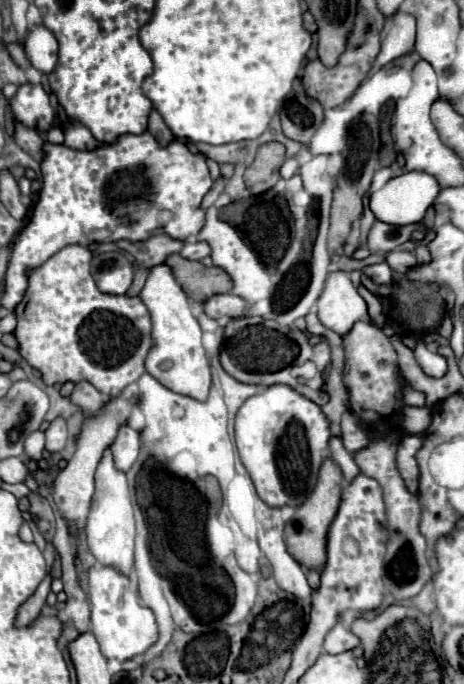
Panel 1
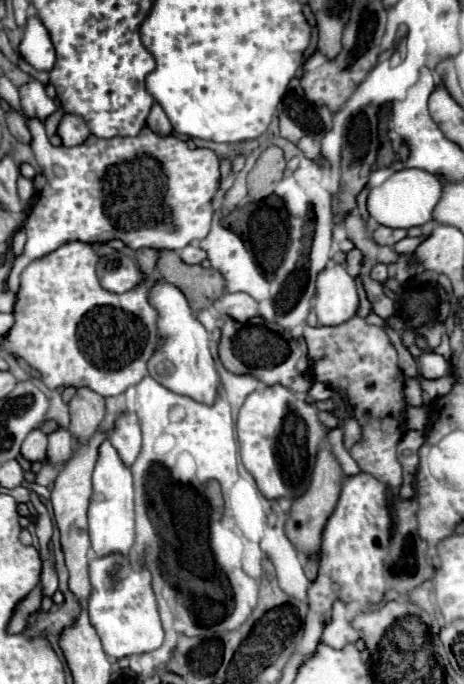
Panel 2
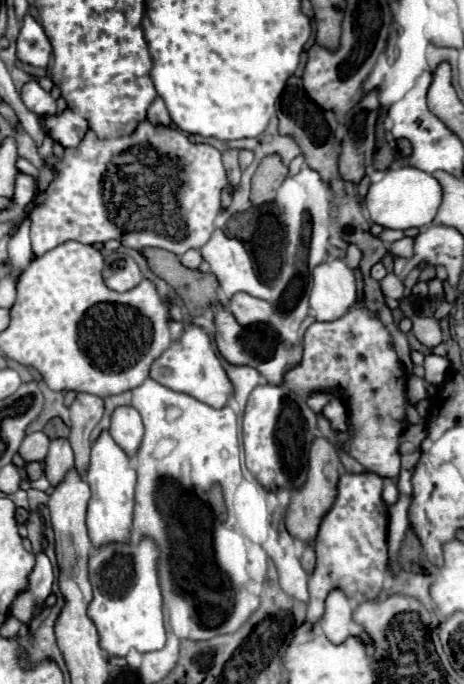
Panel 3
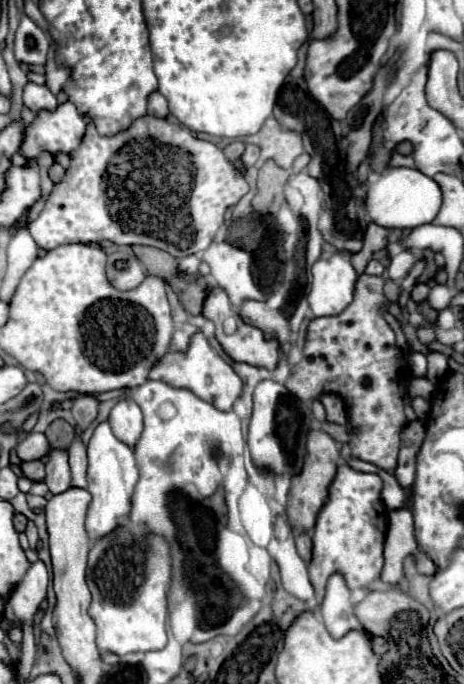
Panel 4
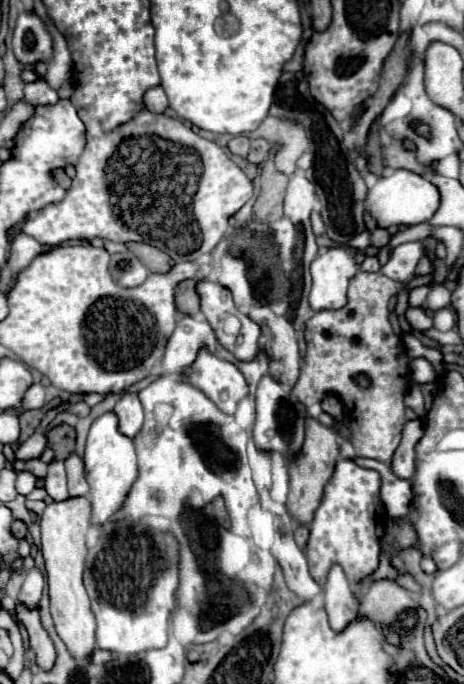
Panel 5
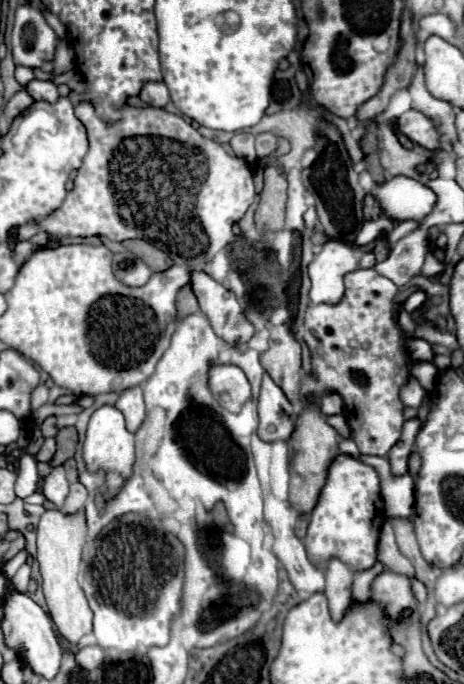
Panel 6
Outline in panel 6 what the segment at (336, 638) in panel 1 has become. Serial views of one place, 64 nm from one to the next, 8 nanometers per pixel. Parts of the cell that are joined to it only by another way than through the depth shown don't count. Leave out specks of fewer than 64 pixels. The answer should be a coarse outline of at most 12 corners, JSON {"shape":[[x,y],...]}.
{"shape":[[326,562],[324,590],[334,620],[352,604],[352,570]]}

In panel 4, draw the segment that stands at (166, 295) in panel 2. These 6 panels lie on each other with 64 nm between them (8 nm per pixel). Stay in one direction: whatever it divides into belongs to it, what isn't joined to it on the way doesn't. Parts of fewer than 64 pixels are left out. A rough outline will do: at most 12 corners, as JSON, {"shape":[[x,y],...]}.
{"shape":[[194,334],[186,354],[168,352],[150,372],[232,410],[242,380]]}

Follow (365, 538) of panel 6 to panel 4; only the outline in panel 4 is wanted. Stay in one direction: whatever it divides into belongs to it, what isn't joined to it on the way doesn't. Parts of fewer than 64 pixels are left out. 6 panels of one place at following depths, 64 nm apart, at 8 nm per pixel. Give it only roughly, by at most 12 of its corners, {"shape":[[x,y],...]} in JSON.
{"shape":[[338,466],[312,530],[316,598],[378,580],[382,478]]}

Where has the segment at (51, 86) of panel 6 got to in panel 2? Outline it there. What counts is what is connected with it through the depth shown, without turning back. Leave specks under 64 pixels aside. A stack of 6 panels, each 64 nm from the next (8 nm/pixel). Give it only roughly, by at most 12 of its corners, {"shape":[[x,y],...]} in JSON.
{"shape":[[42,82],[20,86],[24,114],[46,120],[56,110]]}

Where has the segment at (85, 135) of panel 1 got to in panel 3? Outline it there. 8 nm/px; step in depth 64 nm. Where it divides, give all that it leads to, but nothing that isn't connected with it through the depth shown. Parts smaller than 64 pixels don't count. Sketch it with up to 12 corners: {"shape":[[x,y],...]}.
{"shape":[[72,108],[44,116],[44,132],[64,148],[76,148],[88,122]]}

